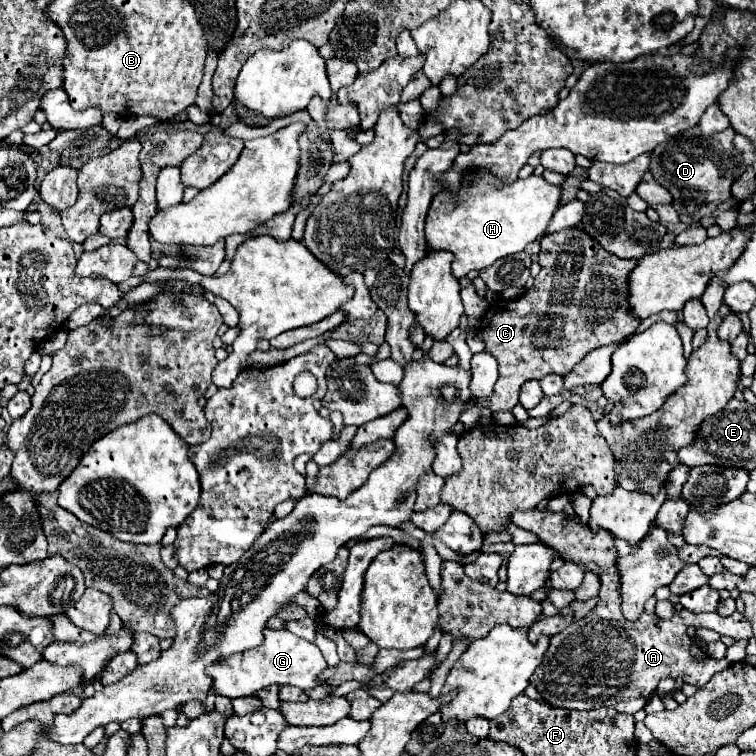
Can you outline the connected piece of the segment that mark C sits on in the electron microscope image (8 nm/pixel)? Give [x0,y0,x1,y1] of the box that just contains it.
[465,230,639,412]

